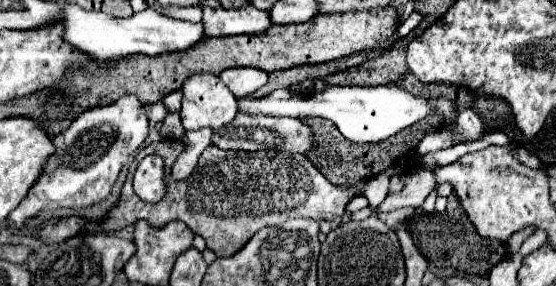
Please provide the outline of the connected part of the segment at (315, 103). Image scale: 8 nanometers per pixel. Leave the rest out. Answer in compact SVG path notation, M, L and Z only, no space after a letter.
M329 85L323 91L315 91L311 95L297 95L291 89L275 89L271 95L249 99L237 97L239 111L249 111L251 115L275 115L275 117L323 117L337 125L341 135L353 143L369 143L383 141L405 127L411 127L415 121L423 119L429 111L437 111L445 117L445 121L455 119L457 105L449 99L425 99L415 97L403 89L391 85L379 87L353 87L353 85Z

